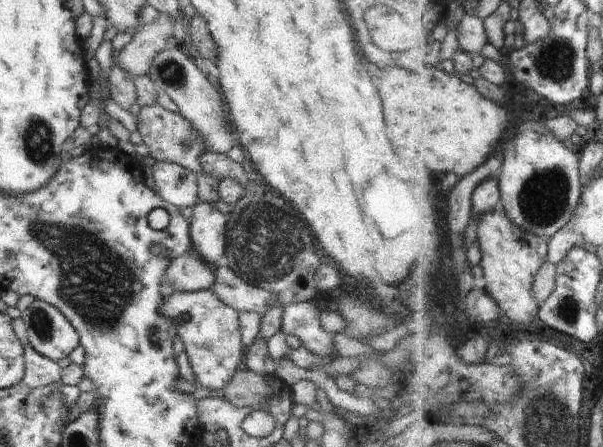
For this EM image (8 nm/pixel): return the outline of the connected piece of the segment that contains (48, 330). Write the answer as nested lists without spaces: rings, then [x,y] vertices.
[[[34,298],[21,312],[28,341],[38,355],[59,362],[79,346],[78,333],[56,307]]]

